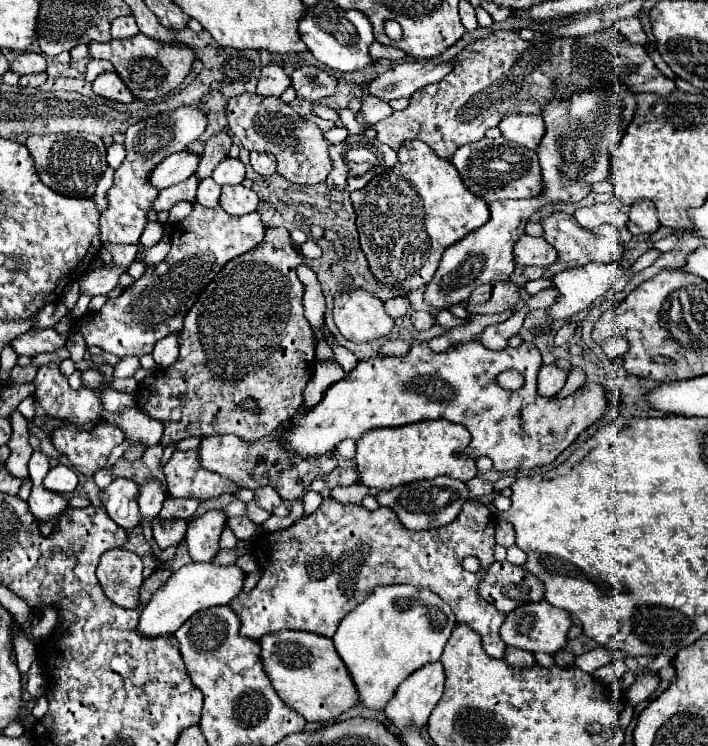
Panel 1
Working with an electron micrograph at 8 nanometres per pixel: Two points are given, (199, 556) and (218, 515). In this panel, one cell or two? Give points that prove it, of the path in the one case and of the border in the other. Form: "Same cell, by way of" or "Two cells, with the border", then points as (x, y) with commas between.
Same cell, by way of (196, 541)

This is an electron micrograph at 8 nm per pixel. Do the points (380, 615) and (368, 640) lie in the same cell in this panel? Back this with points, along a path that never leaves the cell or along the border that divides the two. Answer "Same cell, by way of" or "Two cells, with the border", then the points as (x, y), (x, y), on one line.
Same cell, by way of (377, 626)

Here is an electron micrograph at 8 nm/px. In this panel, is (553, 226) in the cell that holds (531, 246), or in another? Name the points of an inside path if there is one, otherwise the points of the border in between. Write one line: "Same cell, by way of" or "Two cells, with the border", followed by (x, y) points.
Two cells, with the border (524, 267), (529, 265), (548, 267), (556, 263), (558, 251), (554, 246), (548, 244), (544, 237), (541, 237)

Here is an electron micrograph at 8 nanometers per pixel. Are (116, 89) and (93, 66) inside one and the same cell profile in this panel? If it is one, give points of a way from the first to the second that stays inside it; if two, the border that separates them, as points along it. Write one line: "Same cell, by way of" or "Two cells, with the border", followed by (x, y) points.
Two cells, with the border (92, 83), (95, 80), (95, 77), (97, 75), (102, 74), (102, 72), (115, 71)

